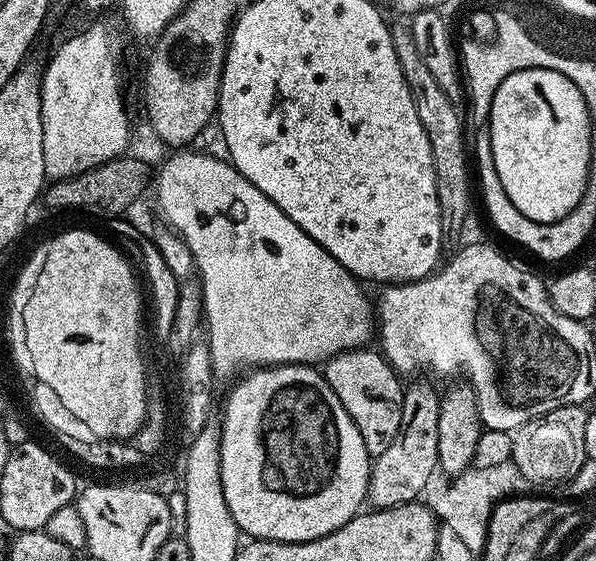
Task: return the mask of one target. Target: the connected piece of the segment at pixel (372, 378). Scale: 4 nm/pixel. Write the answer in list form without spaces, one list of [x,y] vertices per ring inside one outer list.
[[[376,349],[338,353],[323,364],[322,374],[330,389],[334,389],[334,397],[342,401],[342,409],[346,409],[354,425],[358,425],[358,433],[362,433],[369,456],[386,453],[402,425],[402,401],[406,387],[400,384],[403,383],[401,376]]]

